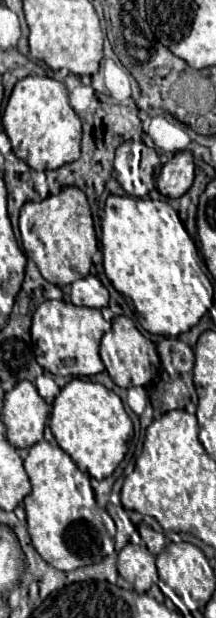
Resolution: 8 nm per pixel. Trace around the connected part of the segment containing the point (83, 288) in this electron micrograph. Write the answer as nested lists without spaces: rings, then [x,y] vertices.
[[[87,275],[87,277],[71,283],[71,301],[73,301],[73,305],[101,309],[101,307],[107,307],[109,293],[97,277]]]

